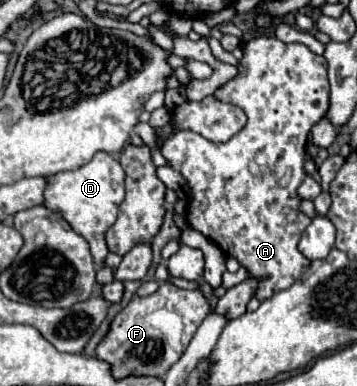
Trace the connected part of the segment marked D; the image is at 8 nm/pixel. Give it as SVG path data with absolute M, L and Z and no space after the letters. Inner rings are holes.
M95 154L93 160L77 170L71 172L59 172L51 176L51 184L45 190L45 206L51 210L57 210L63 214L63 218L71 224L71 228L83 236L89 246L95 264L105 266L105 256L107 256L107 242L105 242L105 232L109 226L117 220L117 210L119 204L125 198L125 172L111 154Z

